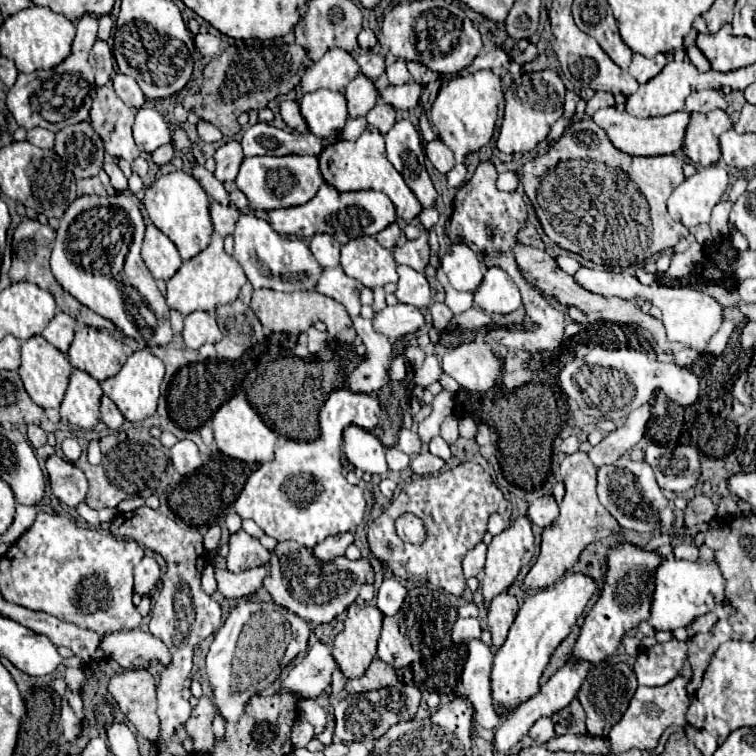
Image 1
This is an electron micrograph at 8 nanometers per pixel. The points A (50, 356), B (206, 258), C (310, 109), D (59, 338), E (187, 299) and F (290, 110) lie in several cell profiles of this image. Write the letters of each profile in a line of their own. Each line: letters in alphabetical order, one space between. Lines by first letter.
A
B E
C
D
F

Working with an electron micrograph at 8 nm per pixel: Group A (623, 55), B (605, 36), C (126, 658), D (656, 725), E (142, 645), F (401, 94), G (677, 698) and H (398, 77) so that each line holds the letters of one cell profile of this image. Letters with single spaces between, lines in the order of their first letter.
A B
C E
D G
F
H

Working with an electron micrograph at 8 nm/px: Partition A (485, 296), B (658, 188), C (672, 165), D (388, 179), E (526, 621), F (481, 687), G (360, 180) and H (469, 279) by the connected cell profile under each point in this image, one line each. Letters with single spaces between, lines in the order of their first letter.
A
B C
D G
E
F
H

